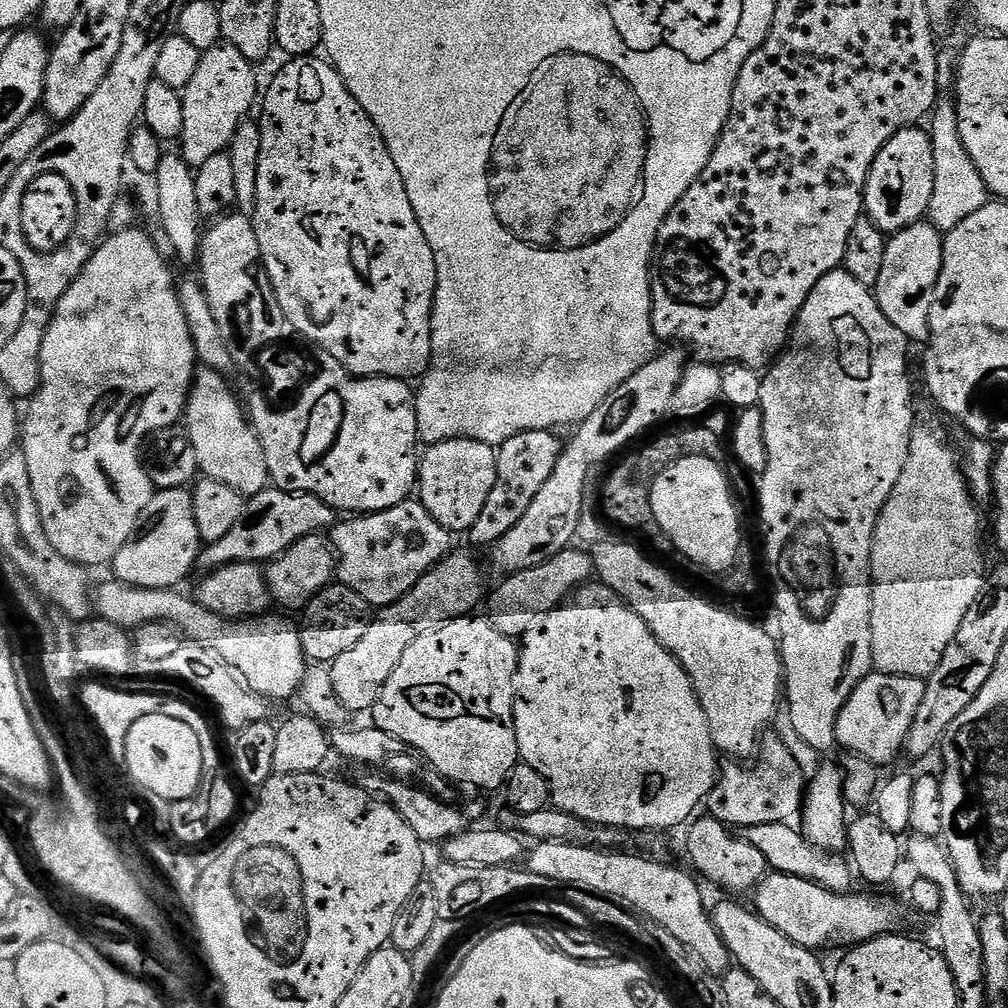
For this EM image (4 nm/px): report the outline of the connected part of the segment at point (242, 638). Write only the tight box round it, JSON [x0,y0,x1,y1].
[91,578,310,702]

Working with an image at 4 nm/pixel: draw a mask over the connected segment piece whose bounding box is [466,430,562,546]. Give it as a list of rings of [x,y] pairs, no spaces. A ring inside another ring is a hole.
[[[526,430],[522,434],[514,434],[514,438],[506,438],[496,448],[496,477],[494,490],[490,490],[490,498],[486,498],[486,506],[482,506],[482,514],[478,514],[474,526],[469,528],[466,536],[476,544],[495,546],[502,534],[510,534],[514,526],[530,510],[530,502],[546,486],[550,474],[554,474],[554,466],[558,466],[558,458],[562,447],[557,433],[552,430]]]

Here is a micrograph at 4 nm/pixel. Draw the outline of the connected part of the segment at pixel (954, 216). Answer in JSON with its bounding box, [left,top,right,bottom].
[927,99,990,234]

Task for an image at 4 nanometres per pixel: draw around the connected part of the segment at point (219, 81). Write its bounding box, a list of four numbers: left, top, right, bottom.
[178,42,257,170]

